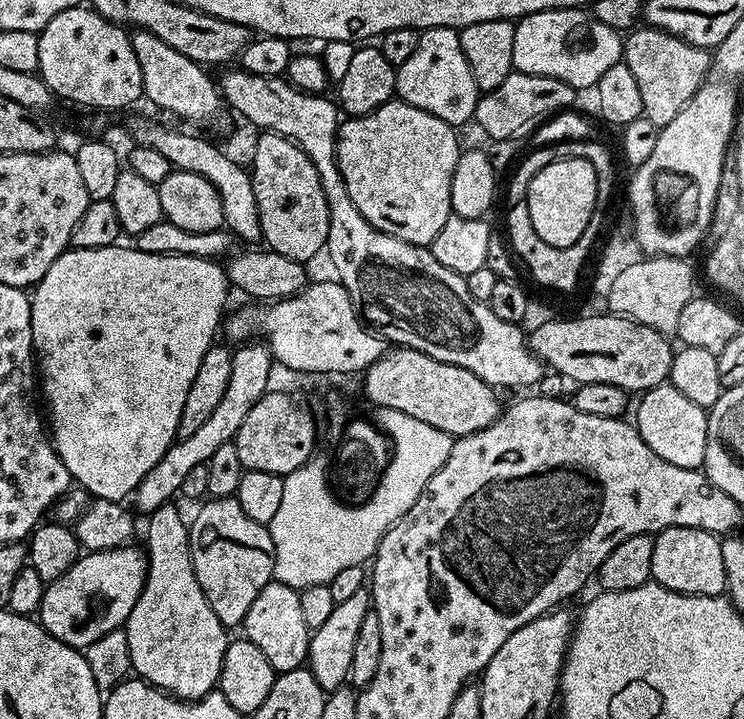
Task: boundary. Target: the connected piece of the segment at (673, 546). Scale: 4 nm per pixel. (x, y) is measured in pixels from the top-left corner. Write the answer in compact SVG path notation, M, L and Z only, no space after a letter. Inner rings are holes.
M674 526L654 536L654 558L650 558L652 580L663 588L687 596L724 596L726 566L722 562L722 540L701 528Z

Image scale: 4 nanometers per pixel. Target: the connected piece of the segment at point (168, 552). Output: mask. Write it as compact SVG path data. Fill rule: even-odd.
M176 506L154 510L148 520L148 577L123 631L130 646L131 671L153 688L178 700L201 700L219 685L222 658L230 643L218 614L210 610L194 574L188 524Z

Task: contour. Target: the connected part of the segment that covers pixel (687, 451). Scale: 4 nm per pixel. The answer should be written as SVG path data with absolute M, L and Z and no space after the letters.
M671 382L651 388L650 391L643 393L639 400L640 405L636 408L634 423L642 434L646 446L650 446L650 450L654 450L658 458L674 462L674 466L699 469L706 454L707 411L690 402L686 394L678 394L678 390Z

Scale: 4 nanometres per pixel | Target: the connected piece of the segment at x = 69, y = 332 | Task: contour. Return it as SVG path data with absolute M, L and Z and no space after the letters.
M132 246L120 247L72 248L62 253L54 262L54 266L46 270L40 283L35 285L30 299L32 346L35 359L38 361L38 380L39 383L40 380L44 383L44 400L48 403L46 416L50 421L50 439L77 485L80 483L86 491L93 492L91 495L95 499L123 501L124 496L131 497L135 493L138 482L142 482L142 478L146 478L146 474L154 470L162 454L166 454L166 450L176 440L178 418L182 418L186 394L190 394L190 385L194 383L194 377L198 374L198 366L202 366L202 358L206 358L206 350L212 348L221 331L222 321L230 304L230 285L227 271L221 265L219 268L216 265L219 263L215 259L203 260L197 256L151 256L145 252L137 252Z

